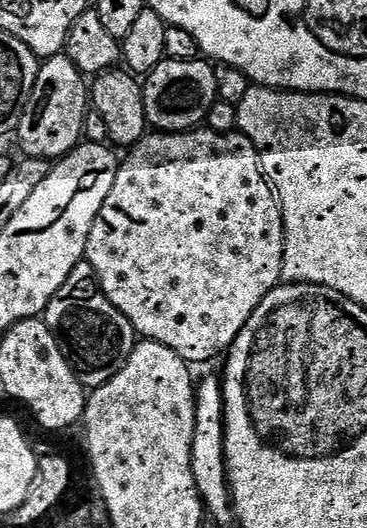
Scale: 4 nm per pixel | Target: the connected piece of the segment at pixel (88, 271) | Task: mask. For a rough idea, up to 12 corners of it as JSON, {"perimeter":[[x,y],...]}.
{"perimeter":[[88,262],[44,312],[83,387],[103,387],[134,352],[134,326]]}

